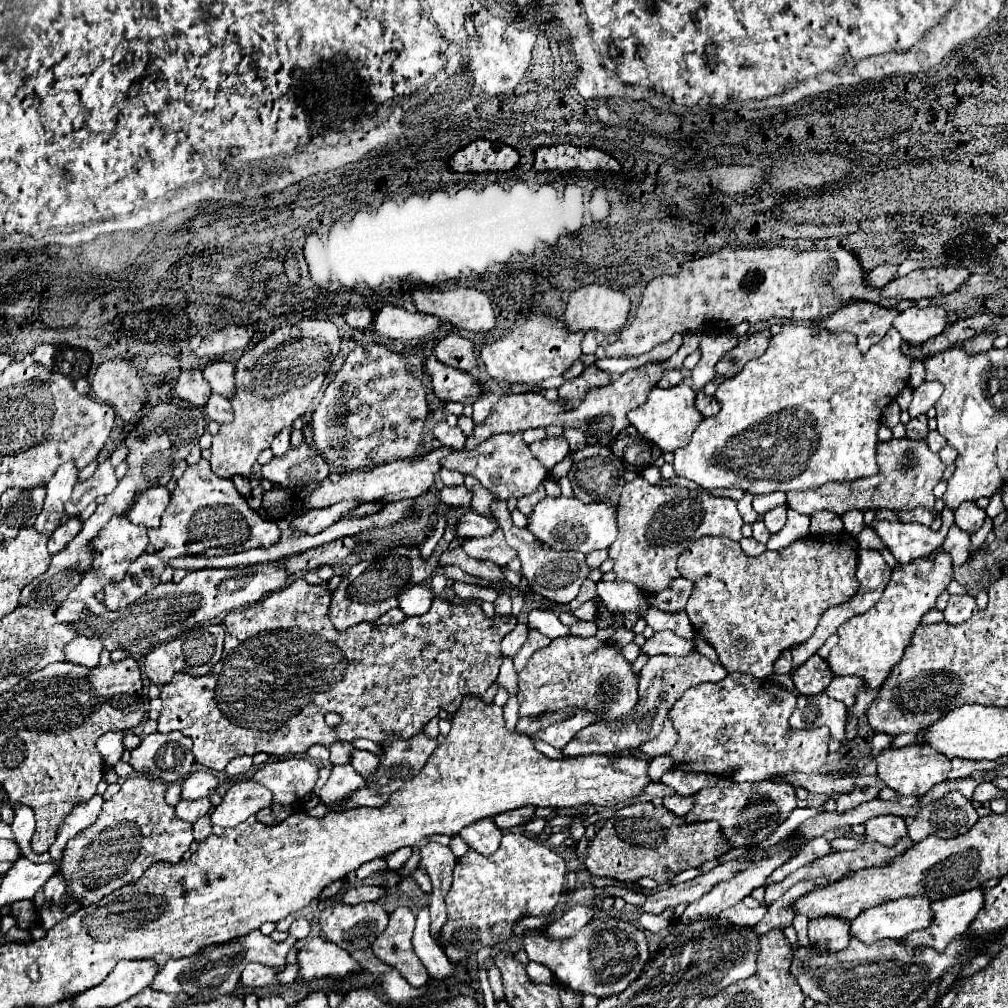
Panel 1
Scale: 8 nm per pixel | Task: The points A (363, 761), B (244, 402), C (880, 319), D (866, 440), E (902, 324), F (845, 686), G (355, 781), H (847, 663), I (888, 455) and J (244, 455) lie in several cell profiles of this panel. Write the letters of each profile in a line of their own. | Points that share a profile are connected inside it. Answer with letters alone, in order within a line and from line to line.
A
B J
C
D
E
F
G
H
I

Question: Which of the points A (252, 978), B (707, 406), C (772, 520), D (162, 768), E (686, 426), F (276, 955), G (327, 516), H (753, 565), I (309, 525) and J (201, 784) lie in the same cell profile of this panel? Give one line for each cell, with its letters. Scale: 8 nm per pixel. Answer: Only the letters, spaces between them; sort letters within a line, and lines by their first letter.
A
B
C
D
E
F
G I
H
J

